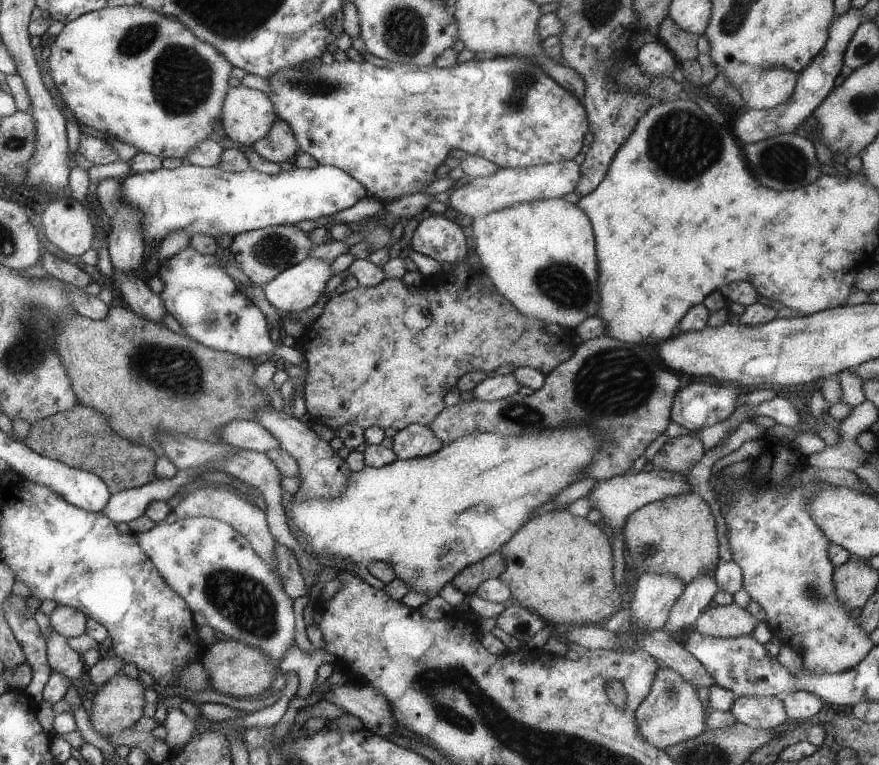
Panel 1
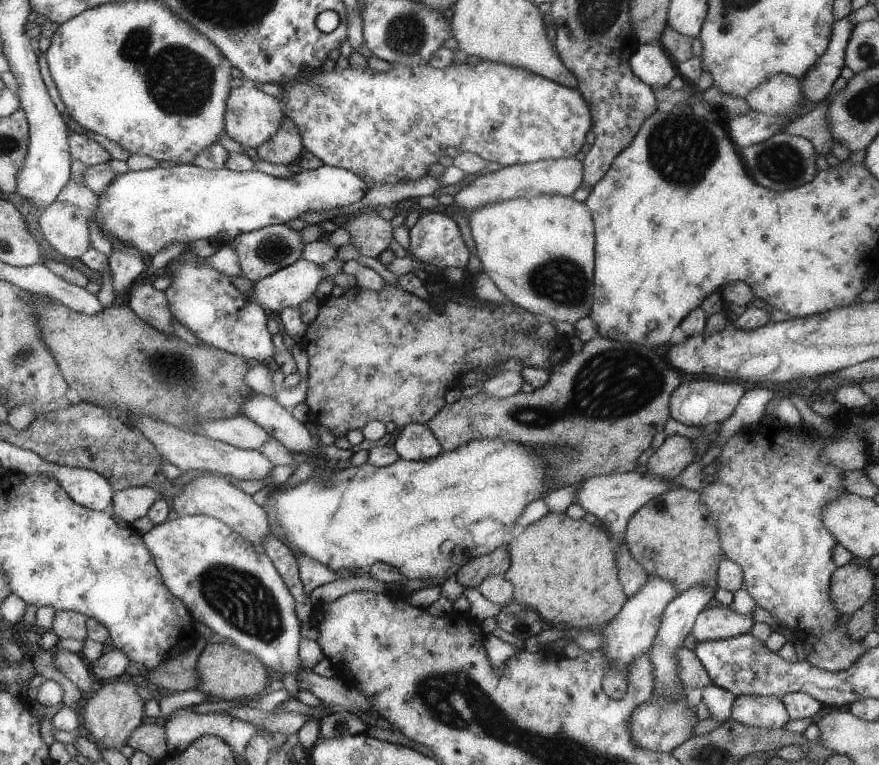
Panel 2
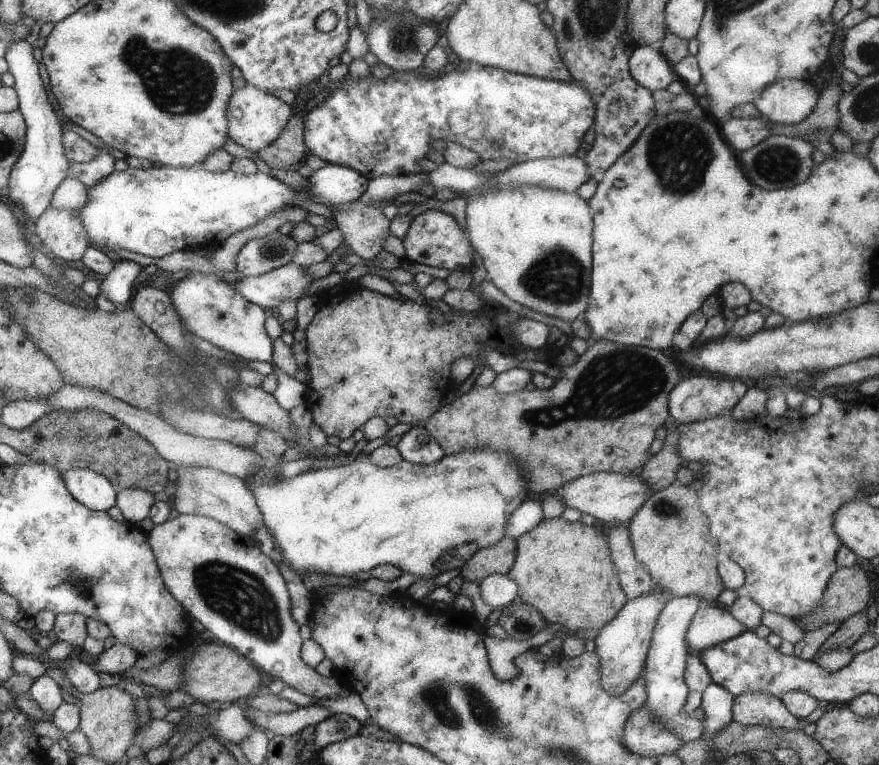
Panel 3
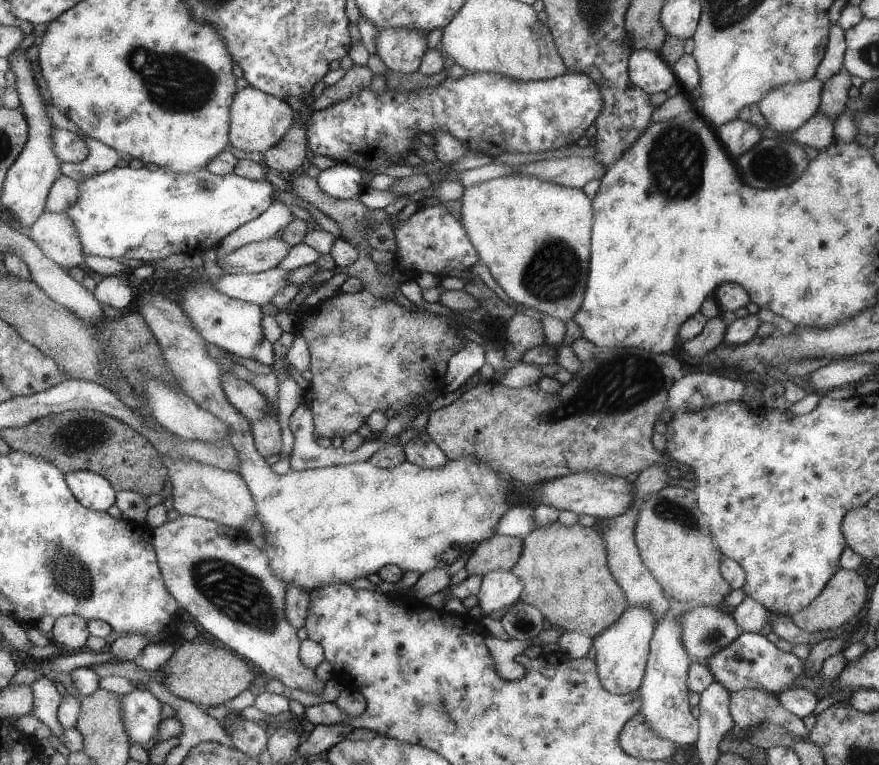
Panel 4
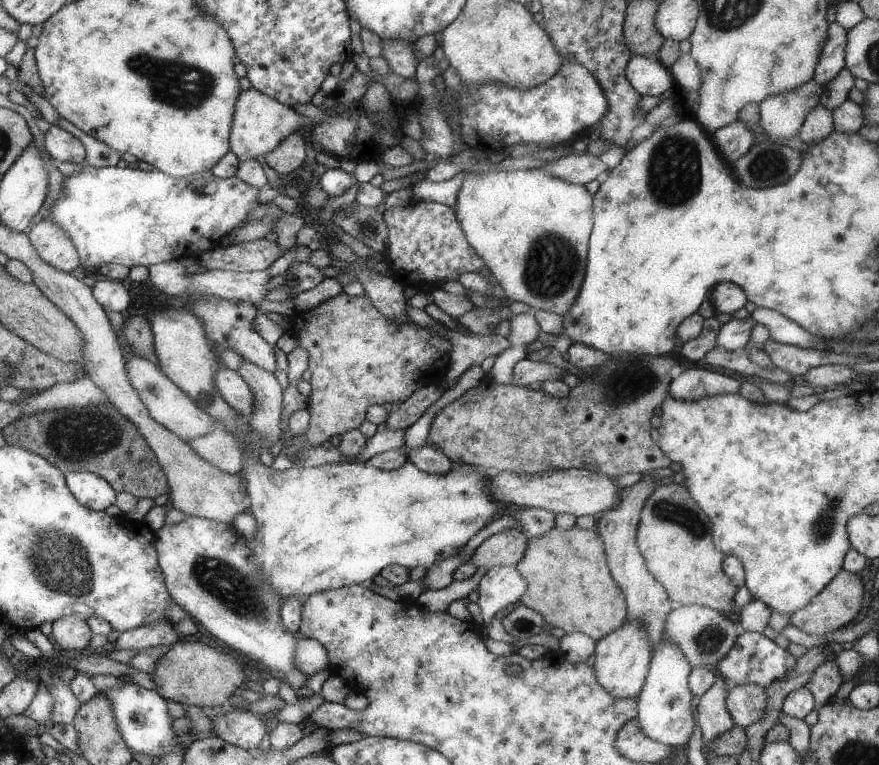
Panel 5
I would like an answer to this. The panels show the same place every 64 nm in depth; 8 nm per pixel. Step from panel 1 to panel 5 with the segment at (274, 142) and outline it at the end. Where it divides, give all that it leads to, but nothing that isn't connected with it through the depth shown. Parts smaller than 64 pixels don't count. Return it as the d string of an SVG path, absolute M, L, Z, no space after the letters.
M299 132L289 134L271 154L263 156L265 164L275 170L277 174L289 174L293 172L297 166L301 166L303 158L305 158L305 148L303 148L303 138L299 136Z

